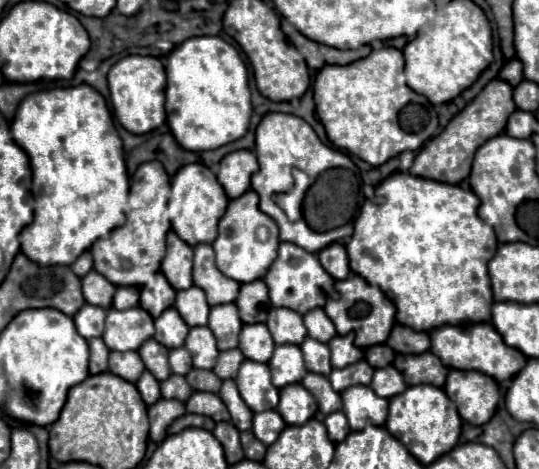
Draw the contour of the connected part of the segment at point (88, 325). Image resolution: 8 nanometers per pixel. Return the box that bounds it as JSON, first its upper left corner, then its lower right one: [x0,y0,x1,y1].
[74,304,106,338]

